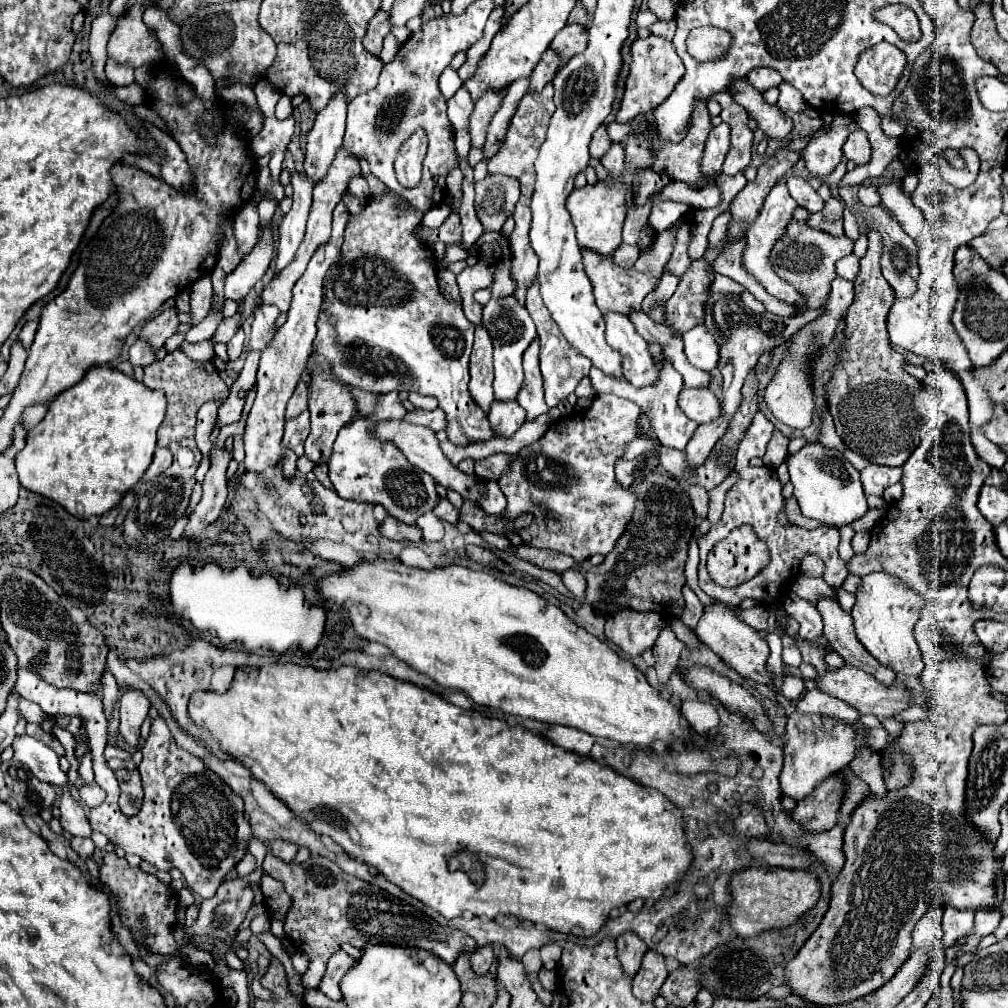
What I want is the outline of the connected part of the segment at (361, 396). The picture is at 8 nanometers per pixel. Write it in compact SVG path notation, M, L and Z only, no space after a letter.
M347 387L355 399L355 405L357 405L357 411L361 417L371 417L377 409L377 401L379 401L379 395L377 393L369 393L369 391L363 391L363 389L357 389L357 387Z

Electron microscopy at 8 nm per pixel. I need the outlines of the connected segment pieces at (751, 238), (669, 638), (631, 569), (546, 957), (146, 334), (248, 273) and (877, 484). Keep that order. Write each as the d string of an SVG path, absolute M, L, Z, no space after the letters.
M779 181L779 183L769 191L769 195L767 195L767 199L765 199L765 205L763 205L763 209L761 209L761 213L759 213L759 217L755 219L753 227L749 229L749 233L747 233L747 247L745 247L745 251L743 251L743 267L745 267L745 271L749 271L749 275L753 275L753 277L767 289L769 295L773 295L773 297L777 297L777 299L781 299L781 301L785 301L785 303L791 303L791 305L803 301L803 297L801 297L801 293L799 293L795 287L791 287L789 283L785 283L785 281L771 269L769 251L771 251L773 243L785 233L785 227L787 227L787 223L791 221L791 213L793 213L795 207L797 207L797 203L791 199L789 189L785 187L785 181Z
M663 629L655 647L653 647L653 657L655 657L655 673L661 685L665 685L671 677L671 673L677 667L677 661L683 653L685 645L675 637L673 631Z
M643 467L635 473L635 481L631 483L629 491L635 493L635 509L633 517L625 527L625 533L617 539L613 551L605 557L605 561L597 567L585 567L587 577L587 593L585 603L597 609L599 615L609 617L623 609L633 609L639 613L645 611L657 611L665 621L671 621L679 617L685 611L685 599L681 595L681 589L685 585L685 561L689 551L689 541L695 535L695 511L691 505L691 497L687 489L677 483L677 479L661 467Z
M547 943L545 947L541 947L541 959L543 959L543 967L547 969L557 969L559 967L559 959L561 959L561 945L559 943Z
M167 307L163 309L157 317L149 319L145 327L141 329L141 339L149 341L151 347L157 351L171 335L177 333L179 319L177 319L177 307Z
M269 223L263 227L255 249L235 267L235 271L231 271L227 275L227 279L225 279L225 297L227 299L233 299L233 301L245 299L249 289L265 275L265 271L269 269L269 265L275 257L273 243L275 243L275 227L273 227L273 223Z
M869 465L861 471L861 481L865 495L881 497L883 491L901 479L901 467L883 467L883 465Z

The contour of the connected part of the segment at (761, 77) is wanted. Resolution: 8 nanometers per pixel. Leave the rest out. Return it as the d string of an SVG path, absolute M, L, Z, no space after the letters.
M757 67L757 69L753 69L749 75L747 75L747 79L751 81L751 85L757 89L757 91L767 91L769 87L777 87L783 79L781 79L781 75L777 73L777 71L773 71L773 69L765 69L765 67Z

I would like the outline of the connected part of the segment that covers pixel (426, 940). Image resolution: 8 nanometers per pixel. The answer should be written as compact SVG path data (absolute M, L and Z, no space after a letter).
M267 853L263 861L263 871L273 879L281 881L293 901L285 917L285 937L295 949L303 951L311 959L311 965L303 975L305 989L313 989L319 985L327 959L339 949L341 943L351 943L357 949L361 949L367 941L421 947L441 957L449 965L455 963L459 953L475 947L473 939L469 939L463 931L441 927L417 907L385 891L379 893L373 889L373 885L343 873L337 863L329 861L327 857L309 857L305 863L283 863L273 853Z

